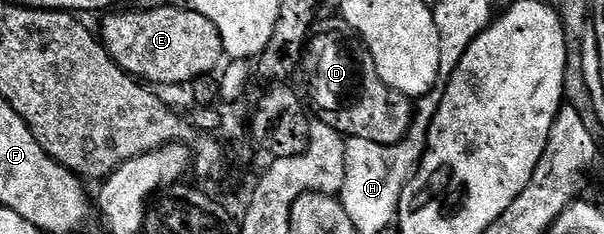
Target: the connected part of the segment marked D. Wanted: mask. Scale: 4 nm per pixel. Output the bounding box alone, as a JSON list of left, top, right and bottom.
[302,28,413,146]

